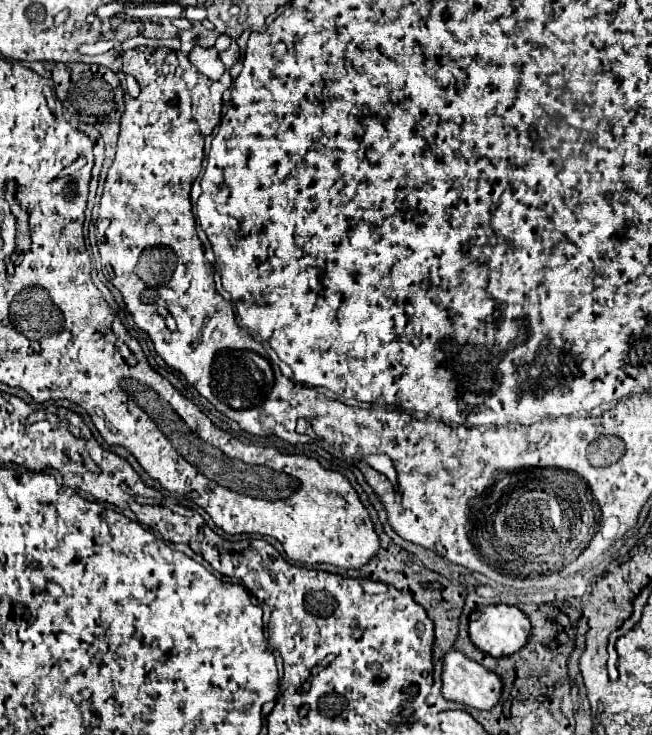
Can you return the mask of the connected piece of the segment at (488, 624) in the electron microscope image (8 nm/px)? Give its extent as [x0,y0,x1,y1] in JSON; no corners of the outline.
[469,604,531,658]

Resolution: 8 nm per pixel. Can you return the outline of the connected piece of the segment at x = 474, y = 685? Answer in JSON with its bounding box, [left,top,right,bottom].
[443,650,501,710]

